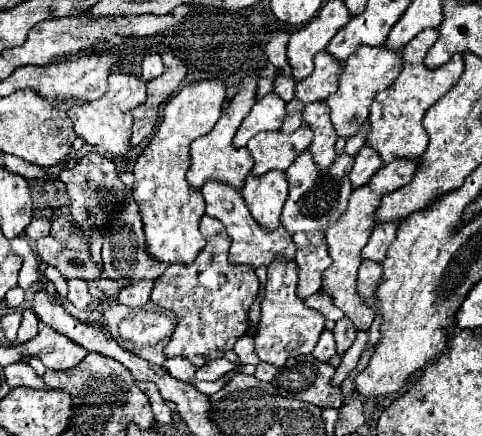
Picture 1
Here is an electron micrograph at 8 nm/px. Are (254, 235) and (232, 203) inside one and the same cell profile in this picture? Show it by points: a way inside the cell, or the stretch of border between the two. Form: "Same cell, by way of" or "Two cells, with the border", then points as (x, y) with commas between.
Same cell, by way of (242, 220)

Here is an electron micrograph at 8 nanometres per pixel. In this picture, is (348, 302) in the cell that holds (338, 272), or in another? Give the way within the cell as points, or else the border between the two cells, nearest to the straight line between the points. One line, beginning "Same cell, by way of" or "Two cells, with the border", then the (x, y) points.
Same cell, by way of (335, 290)

